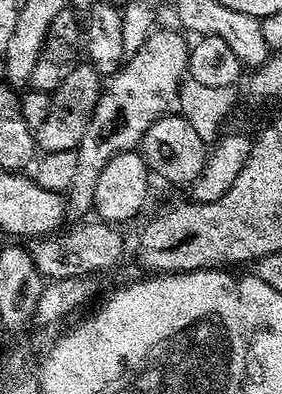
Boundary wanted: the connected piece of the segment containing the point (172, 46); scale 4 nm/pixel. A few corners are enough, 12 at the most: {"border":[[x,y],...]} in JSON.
{"border":[[155,28],[109,78],[78,144],[71,214],[108,159],[177,102],[190,45]]}

